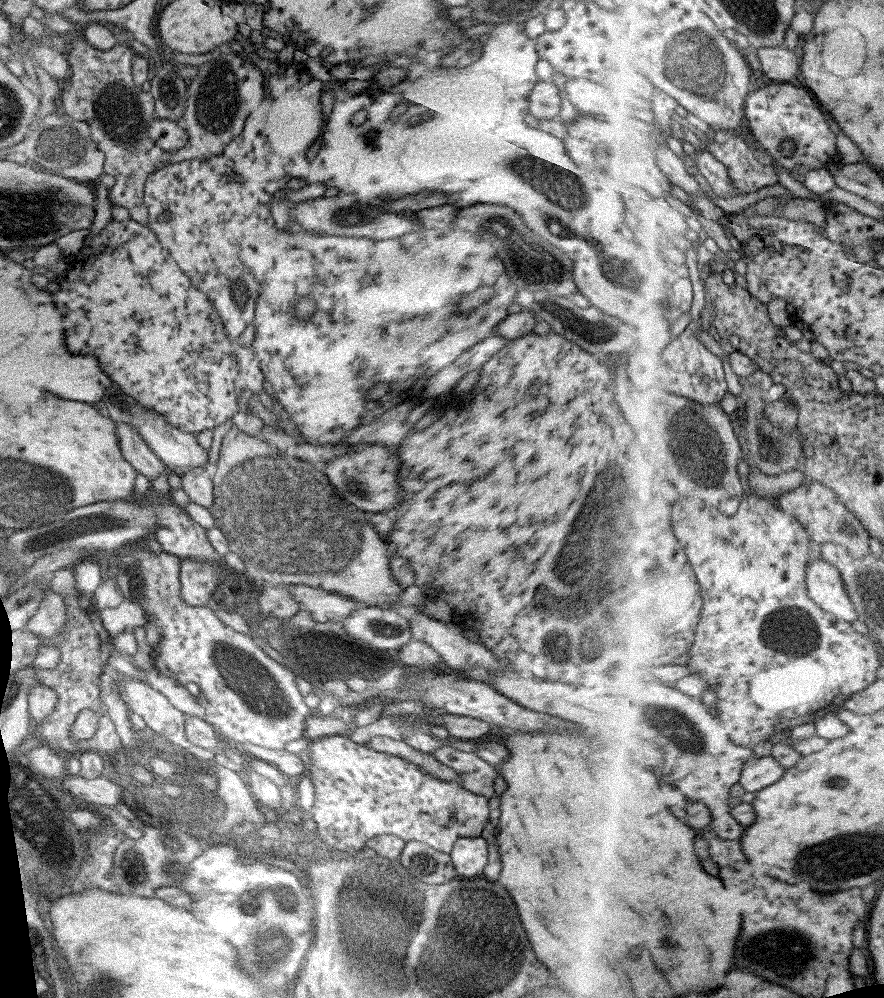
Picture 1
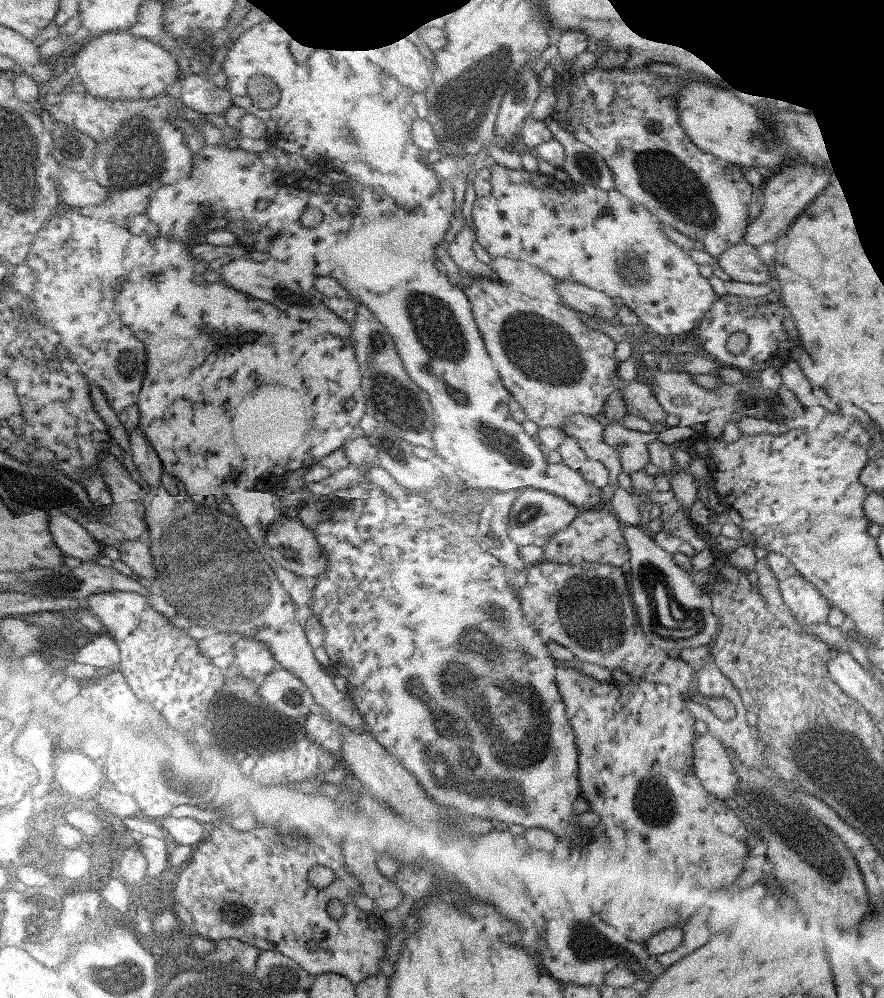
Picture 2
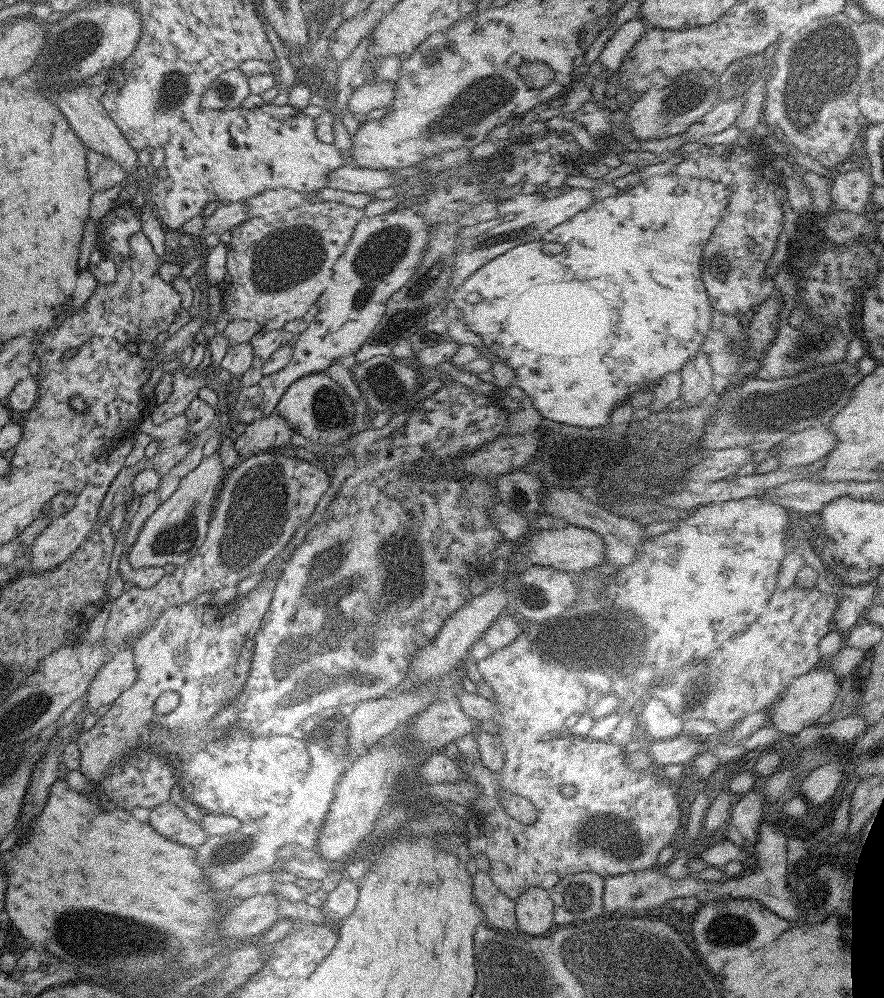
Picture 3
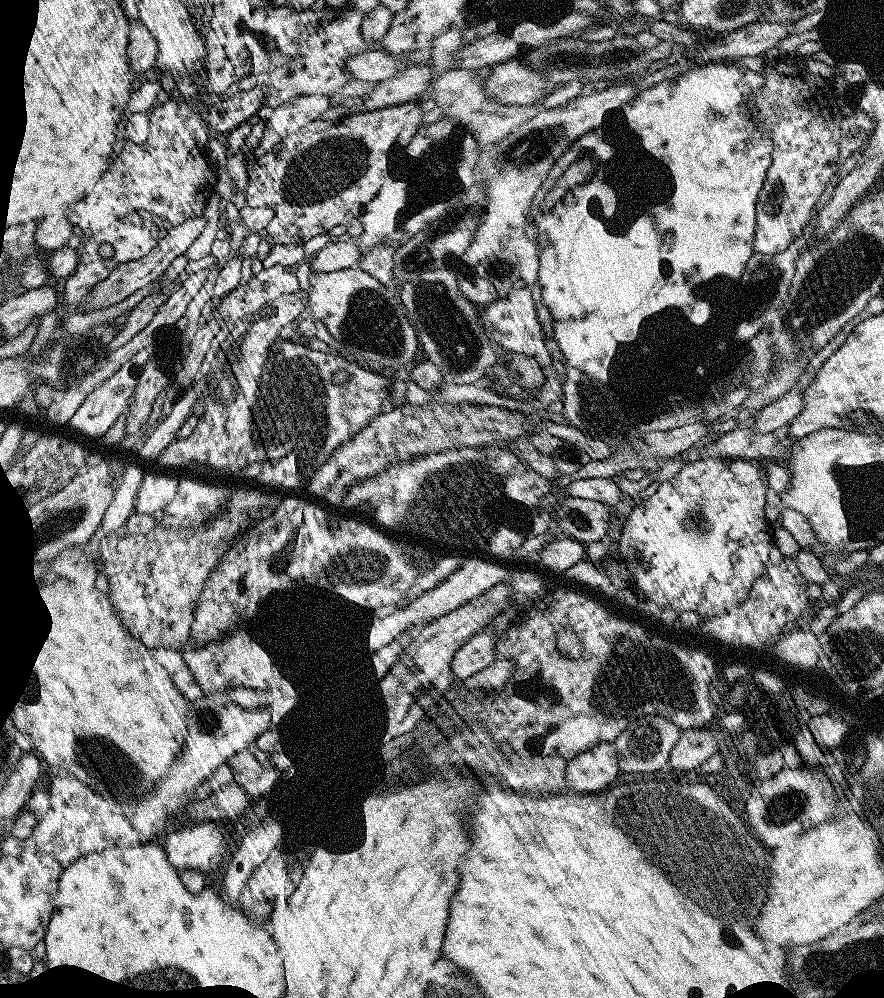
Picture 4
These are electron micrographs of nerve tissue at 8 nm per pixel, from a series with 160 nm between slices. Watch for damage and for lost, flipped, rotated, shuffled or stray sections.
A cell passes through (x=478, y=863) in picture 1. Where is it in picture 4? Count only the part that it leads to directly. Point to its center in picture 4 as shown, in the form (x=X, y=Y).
(x=592, y=770)

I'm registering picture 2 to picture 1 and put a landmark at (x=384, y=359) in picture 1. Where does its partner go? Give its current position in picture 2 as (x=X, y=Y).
(x=260, y=429)

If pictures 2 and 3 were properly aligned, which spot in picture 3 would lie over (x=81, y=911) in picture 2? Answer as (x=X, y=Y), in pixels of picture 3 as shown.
(x=786, y=856)

